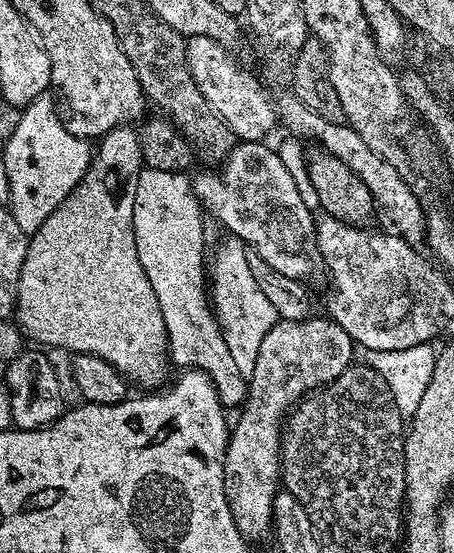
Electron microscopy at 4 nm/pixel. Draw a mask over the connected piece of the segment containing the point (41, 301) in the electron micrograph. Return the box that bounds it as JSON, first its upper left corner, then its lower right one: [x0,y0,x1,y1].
[16,124,172,391]

